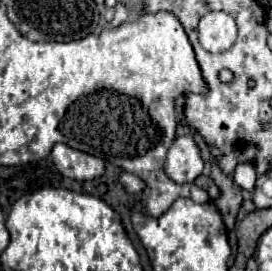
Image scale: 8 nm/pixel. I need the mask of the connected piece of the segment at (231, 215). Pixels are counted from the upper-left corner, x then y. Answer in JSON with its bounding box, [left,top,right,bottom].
[209,162,243,230]

